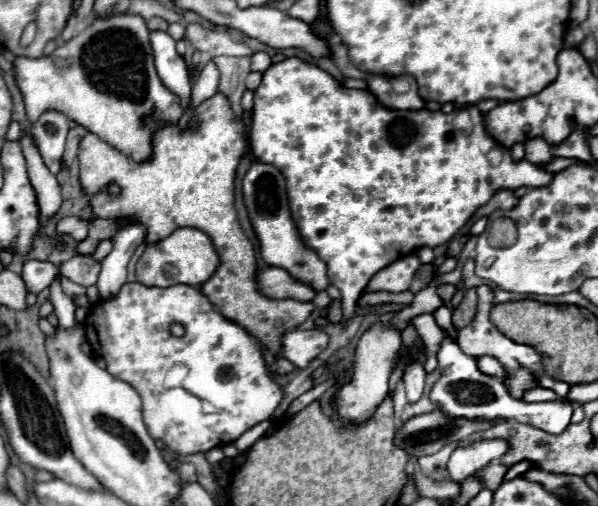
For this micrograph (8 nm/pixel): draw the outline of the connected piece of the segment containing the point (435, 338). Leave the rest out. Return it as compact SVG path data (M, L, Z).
M420 314L412 320L412 324L416 326L420 338L426 342L426 352L428 352L428 358L426 358L426 374L434 372L436 366L438 366L438 350L440 350L440 344L442 340L446 338L446 332L436 324L434 316L432 314Z

